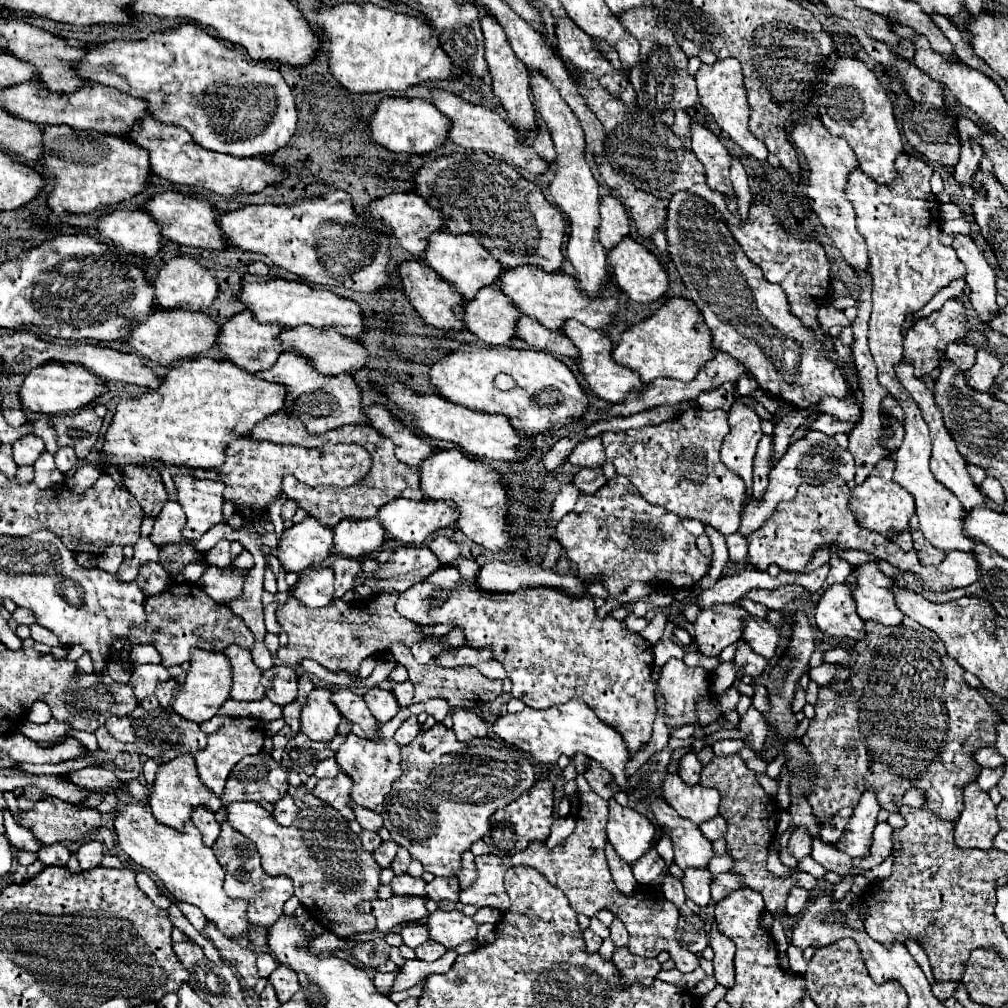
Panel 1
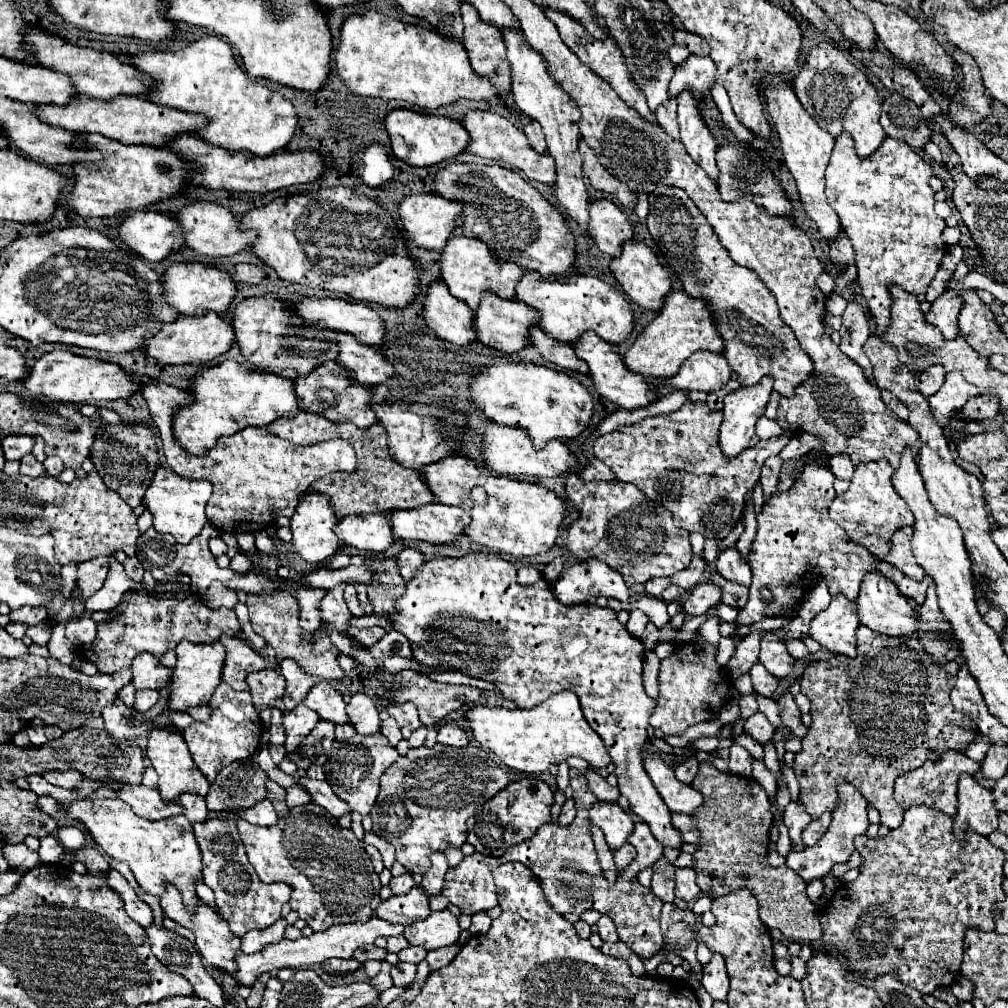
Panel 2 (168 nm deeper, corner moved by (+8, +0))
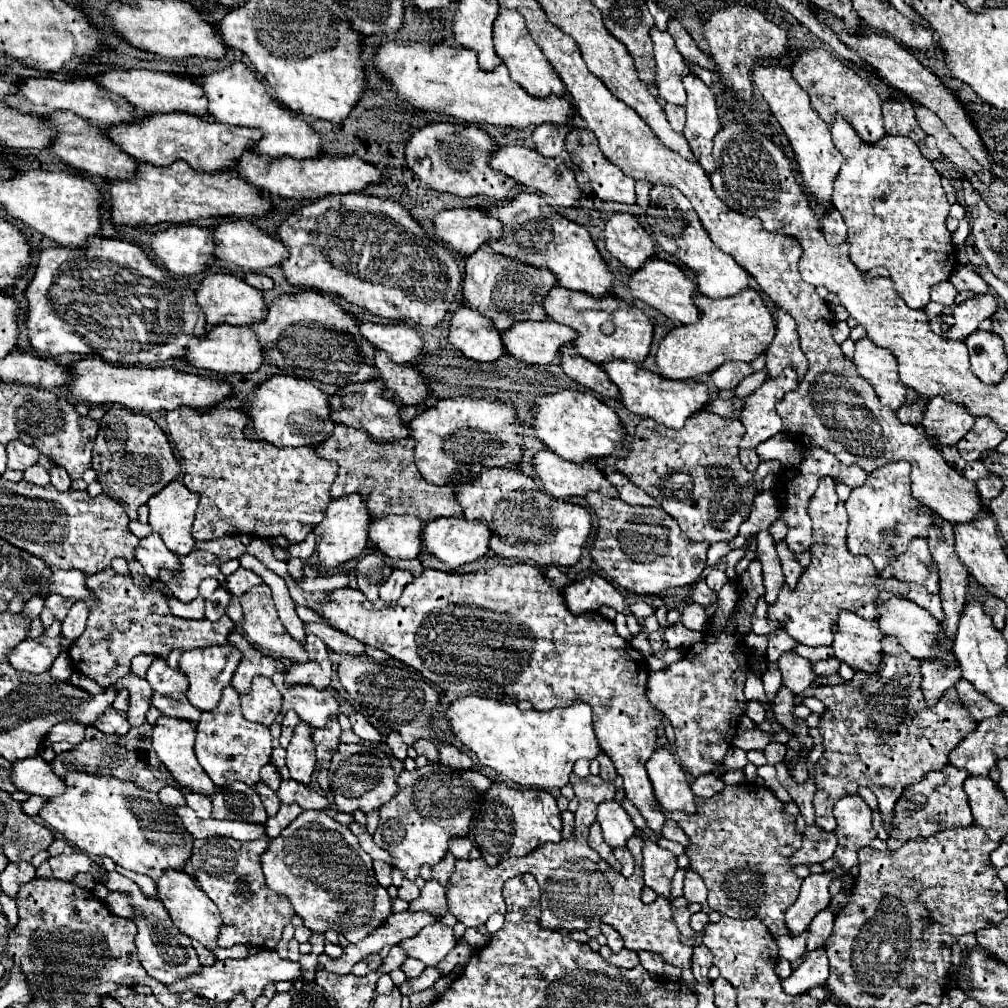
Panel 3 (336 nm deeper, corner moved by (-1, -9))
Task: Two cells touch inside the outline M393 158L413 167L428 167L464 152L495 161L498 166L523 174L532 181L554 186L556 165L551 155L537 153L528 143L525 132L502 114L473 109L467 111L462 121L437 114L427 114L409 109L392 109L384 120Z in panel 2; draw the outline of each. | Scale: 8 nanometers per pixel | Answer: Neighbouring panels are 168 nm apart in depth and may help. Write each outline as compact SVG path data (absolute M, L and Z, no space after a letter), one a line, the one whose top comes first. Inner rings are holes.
M392 109L384 120L393 158L413 167L428 167L444 160L451 160L454 155L465 152L470 140L465 126L459 121L437 114L427 114L409 109Z
M473 109L467 111L460 123L465 126L470 137L465 152L495 161L498 166L523 174L532 181L540 181L540 183L554 186L556 181L555 160L551 155L540 154L532 149L525 132L517 128L511 119L503 117L502 114Z

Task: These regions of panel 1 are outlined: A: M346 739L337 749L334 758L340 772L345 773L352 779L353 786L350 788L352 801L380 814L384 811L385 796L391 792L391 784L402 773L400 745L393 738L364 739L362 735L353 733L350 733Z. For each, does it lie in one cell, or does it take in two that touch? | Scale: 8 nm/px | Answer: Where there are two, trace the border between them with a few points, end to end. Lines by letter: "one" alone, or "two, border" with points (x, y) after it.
A: one

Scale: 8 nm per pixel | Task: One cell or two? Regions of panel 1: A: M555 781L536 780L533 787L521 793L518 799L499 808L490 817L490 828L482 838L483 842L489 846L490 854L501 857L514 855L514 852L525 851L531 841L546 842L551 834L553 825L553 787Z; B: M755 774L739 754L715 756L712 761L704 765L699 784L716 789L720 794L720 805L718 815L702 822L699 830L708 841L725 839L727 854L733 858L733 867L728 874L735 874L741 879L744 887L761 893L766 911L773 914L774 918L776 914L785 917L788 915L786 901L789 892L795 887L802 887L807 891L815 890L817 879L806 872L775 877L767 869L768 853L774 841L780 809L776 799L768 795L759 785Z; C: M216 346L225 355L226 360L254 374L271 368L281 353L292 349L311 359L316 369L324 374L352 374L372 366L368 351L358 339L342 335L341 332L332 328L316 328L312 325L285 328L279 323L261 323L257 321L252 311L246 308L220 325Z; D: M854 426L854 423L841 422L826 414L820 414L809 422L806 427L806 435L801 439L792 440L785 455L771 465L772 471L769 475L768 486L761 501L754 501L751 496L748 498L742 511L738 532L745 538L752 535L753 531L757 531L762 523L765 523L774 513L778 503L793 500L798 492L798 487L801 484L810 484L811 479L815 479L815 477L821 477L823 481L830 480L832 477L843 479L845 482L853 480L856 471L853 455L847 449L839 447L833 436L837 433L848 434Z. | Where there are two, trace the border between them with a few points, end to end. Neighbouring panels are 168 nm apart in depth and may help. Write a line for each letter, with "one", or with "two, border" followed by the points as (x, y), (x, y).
A: one
B: two, border (718, 815), (725, 822), (724, 835), (721, 837)
C: two, border (285, 328), (278, 336), (293, 348)
D: two, border (806, 432), (817, 430), (832, 437)

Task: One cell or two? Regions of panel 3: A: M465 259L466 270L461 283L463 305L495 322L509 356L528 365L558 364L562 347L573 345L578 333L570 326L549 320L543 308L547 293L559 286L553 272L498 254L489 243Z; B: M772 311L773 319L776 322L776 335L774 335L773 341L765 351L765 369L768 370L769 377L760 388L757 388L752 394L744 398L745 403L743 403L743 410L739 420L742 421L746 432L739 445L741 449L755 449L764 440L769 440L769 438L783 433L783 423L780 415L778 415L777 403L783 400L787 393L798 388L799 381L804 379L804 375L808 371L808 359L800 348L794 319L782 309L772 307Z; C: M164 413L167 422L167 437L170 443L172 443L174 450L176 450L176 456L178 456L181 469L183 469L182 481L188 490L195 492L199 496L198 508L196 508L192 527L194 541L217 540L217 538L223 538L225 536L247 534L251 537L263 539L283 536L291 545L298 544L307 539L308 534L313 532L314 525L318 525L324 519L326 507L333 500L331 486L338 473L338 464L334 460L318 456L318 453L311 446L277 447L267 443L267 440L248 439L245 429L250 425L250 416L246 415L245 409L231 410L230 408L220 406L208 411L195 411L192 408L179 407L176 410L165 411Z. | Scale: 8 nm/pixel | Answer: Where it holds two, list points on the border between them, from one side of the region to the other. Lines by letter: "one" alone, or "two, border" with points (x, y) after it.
A: two, border (547, 319), (518, 321), (502, 333)
B: two, border (769, 377), (776, 376), (787, 366), (791, 366), (799, 380)
C: one

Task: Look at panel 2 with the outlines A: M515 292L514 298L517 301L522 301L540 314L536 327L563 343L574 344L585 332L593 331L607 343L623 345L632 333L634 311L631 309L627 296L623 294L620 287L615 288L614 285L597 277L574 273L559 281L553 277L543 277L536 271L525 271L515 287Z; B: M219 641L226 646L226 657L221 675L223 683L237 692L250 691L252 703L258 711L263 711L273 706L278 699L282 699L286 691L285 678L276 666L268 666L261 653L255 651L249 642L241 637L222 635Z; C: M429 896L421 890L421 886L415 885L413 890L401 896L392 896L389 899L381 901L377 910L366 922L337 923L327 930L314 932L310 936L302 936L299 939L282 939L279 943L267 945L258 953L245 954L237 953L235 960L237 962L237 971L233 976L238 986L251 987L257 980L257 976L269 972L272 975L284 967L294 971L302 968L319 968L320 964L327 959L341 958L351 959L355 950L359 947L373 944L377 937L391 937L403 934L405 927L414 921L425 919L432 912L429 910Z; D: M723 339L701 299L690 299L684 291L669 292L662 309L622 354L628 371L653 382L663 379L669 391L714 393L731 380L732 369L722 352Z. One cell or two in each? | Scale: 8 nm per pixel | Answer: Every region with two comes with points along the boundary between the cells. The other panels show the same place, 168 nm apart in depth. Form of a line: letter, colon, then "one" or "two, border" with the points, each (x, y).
A: one
B: two, border (267, 665), (265, 668), (251, 672), (245, 678), (250, 690)
C: two, border (373, 914), (390, 922), (400, 923), (405, 926)
D: two, border (721, 354), (705, 349), (697, 350), (679, 366), (675, 374), (665, 381)

